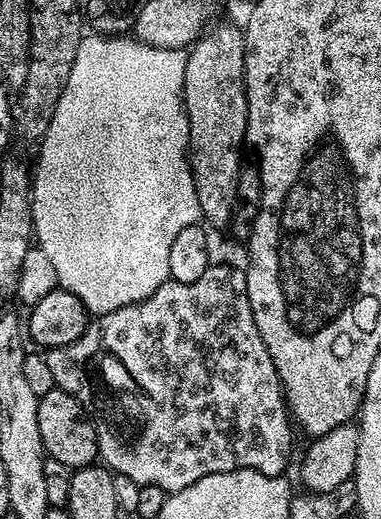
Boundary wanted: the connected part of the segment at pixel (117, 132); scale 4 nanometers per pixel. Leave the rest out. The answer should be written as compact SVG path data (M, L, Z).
M87 34L78 44L72 69L68 73L68 81L60 93L48 129L40 140L42 152L38 155L38 164L33 164L30 188L30 212L34 215L36 243L52 260L52 265L56 268L59 288L71 291L76 297L80 297L80 301L91 316L107 315L121 307L144 301L149 295L156 293L156 289L160 289L160 285L164 285L170 279L168 253L172 249L172 241L176 241L176 233L180 233L180 229L195 226L202 219L202 206L196 193L194 175L190 171L188 158L190 126L186 116L186 104L182 101L186 57L185 50L149 47L147 43L139 43L133 37Z

